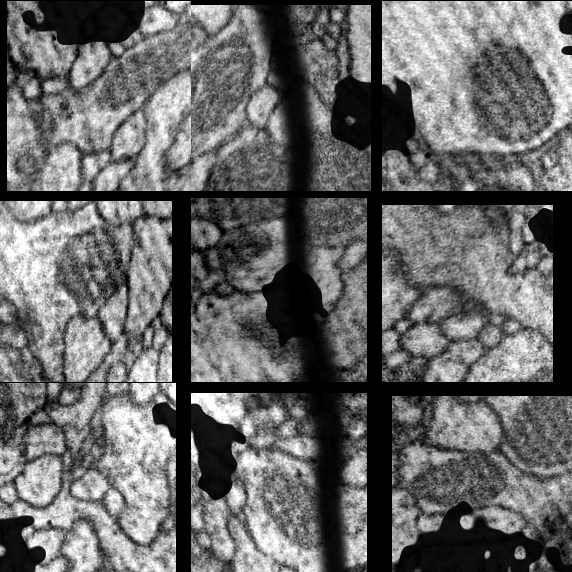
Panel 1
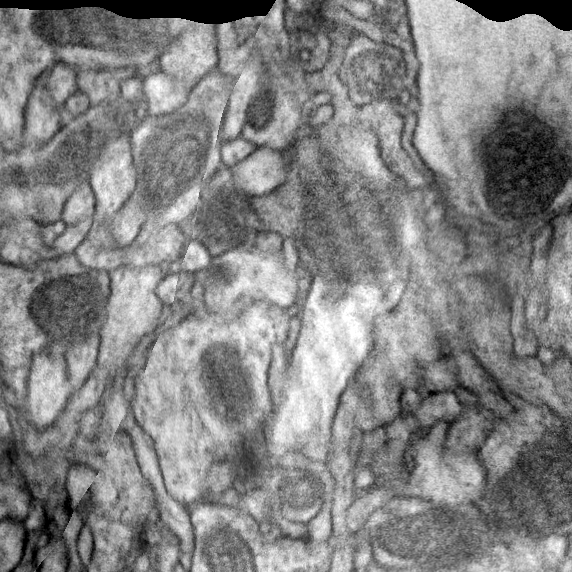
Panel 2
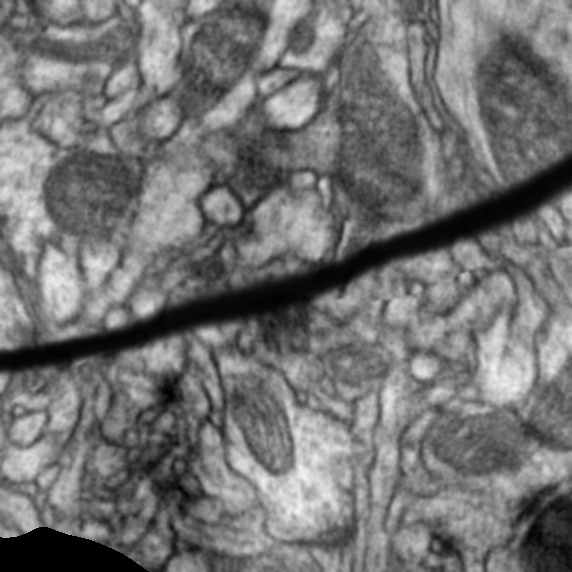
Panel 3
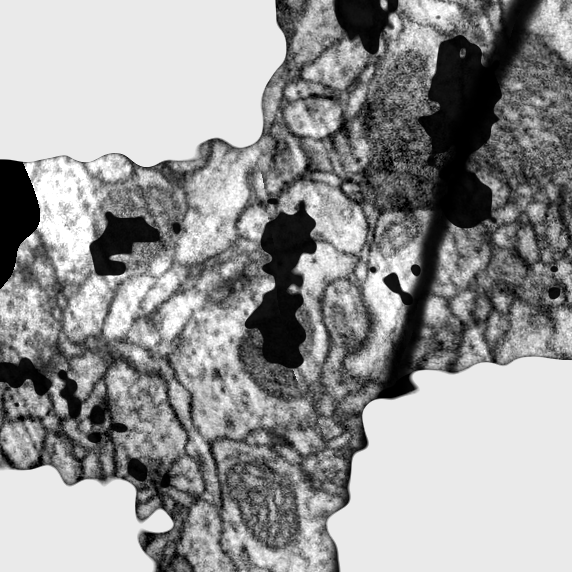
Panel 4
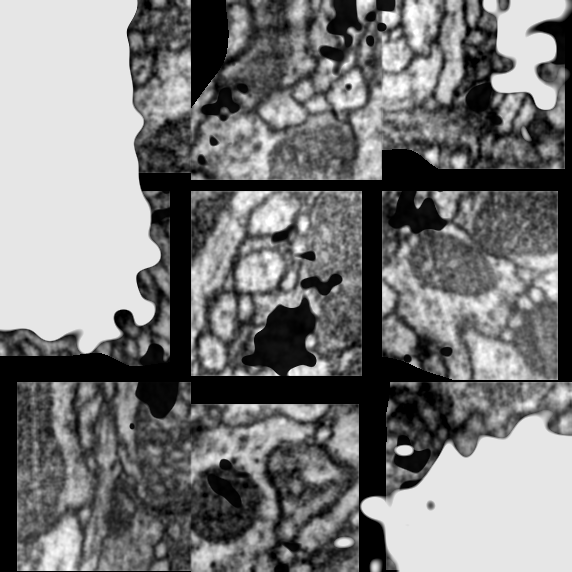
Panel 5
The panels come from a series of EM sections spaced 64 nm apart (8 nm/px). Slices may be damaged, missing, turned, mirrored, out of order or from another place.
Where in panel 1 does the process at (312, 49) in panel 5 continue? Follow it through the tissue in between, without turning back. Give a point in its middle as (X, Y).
(128, 141)

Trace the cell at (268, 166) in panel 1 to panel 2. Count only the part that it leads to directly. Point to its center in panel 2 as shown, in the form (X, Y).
(227, 223)

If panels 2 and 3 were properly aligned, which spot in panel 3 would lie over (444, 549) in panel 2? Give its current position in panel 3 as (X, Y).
(478, 456)

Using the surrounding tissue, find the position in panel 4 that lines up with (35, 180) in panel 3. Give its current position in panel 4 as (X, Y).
(81, 212)

